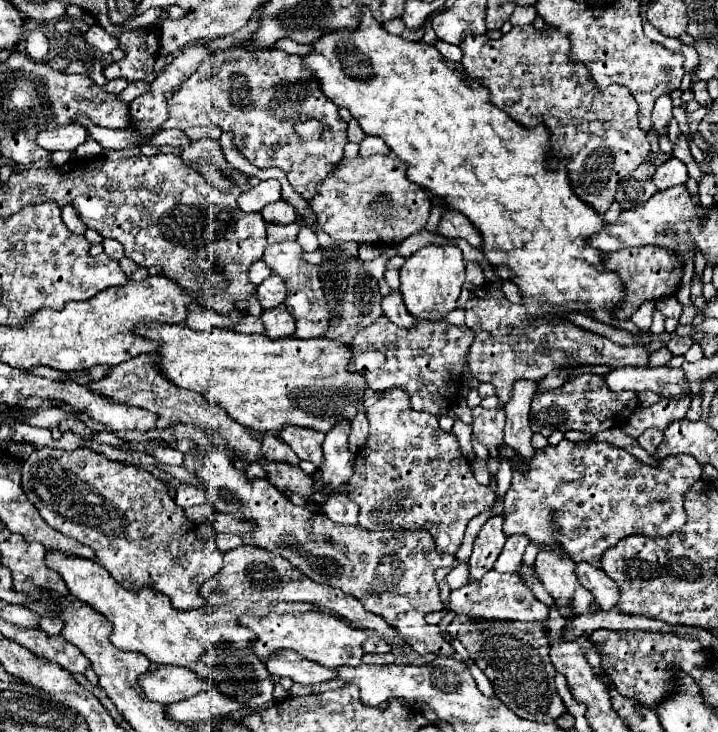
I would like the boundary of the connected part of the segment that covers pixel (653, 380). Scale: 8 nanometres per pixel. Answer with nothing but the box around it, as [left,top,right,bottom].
[603,367,689,397]

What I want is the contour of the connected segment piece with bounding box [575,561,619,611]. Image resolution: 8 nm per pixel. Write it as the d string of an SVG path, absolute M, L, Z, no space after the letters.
M581 561L577 563L575 573L579 583L595 595L595 601L603 611L609 611L615 605L615 599L619 599L619 587L615 587L615 583L605 575L603 569Z

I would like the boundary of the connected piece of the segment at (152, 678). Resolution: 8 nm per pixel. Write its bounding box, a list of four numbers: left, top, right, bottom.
[137,667,215,705]

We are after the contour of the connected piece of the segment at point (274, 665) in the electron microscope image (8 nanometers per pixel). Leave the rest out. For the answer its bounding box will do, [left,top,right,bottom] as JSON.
[267,651,333,685]

